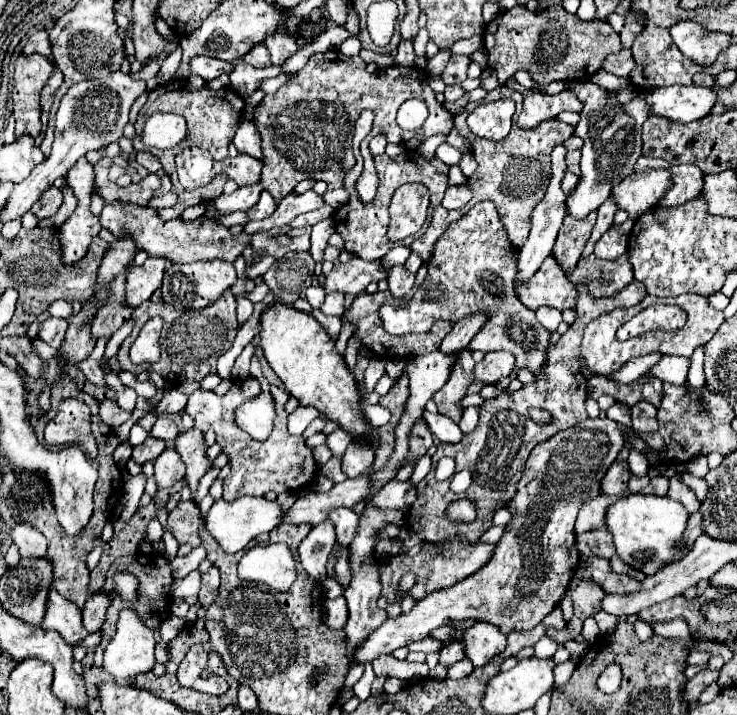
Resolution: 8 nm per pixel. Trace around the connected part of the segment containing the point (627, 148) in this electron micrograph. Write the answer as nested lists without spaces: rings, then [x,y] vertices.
[[[585,80],[585,82],[577,82],[573,86],[577,98],[583,102],[583,112],[581,112],[581,120],[575,126],[575,136],[585,140],[583,146],[583,156],[581,156],[581,176],[579,176],[579,184],[575,188],[575,192],[567,198],[567,212],[575,218],[585,218],[591,210],[597,210],[611,194],[611,188],[615,184],[619,184],[621,180],[625,180],[627,176],[633,174],[633,166],[637,162],[637,158],[641,156],[641,124],[647,120],[649,116],[649,108],[643,106],[643,100],[631,100],[627,104],[619,104],[617,96],[611,94],[609,90]]]

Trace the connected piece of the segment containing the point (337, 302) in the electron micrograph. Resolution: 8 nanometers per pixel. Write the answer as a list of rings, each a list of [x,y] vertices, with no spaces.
[[[329,292],[323,306],[321,306],[321,312],[341,316],[345,312],[345,296],[341,292]]]

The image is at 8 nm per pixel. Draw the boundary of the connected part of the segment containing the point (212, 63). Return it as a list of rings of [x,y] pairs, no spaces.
[[[195,56],[191,62],[189,62],[189,70],[191,74],[197,74],[201,76],[205,82],[217,78],[223,70],[225,72],[231,72],[233,70],[233,64],[229,62],[221,62],[217,58],[209,58],[209,56]]]

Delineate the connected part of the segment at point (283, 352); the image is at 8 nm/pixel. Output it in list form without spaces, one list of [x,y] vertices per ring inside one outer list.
[[[277,302],[263,310],[259,330],[261,350],[269,366],[301,406],[315,406],[319,412],[327,414],[327,418],[337,420],[341,428],[353,432],[353,438],[371,438],[371,426],[365,422],[359,406],[361,396],[357,392],[355,376],[347,370],[343,356],[337,354],[335,342],[327,330],[311,314]]]

